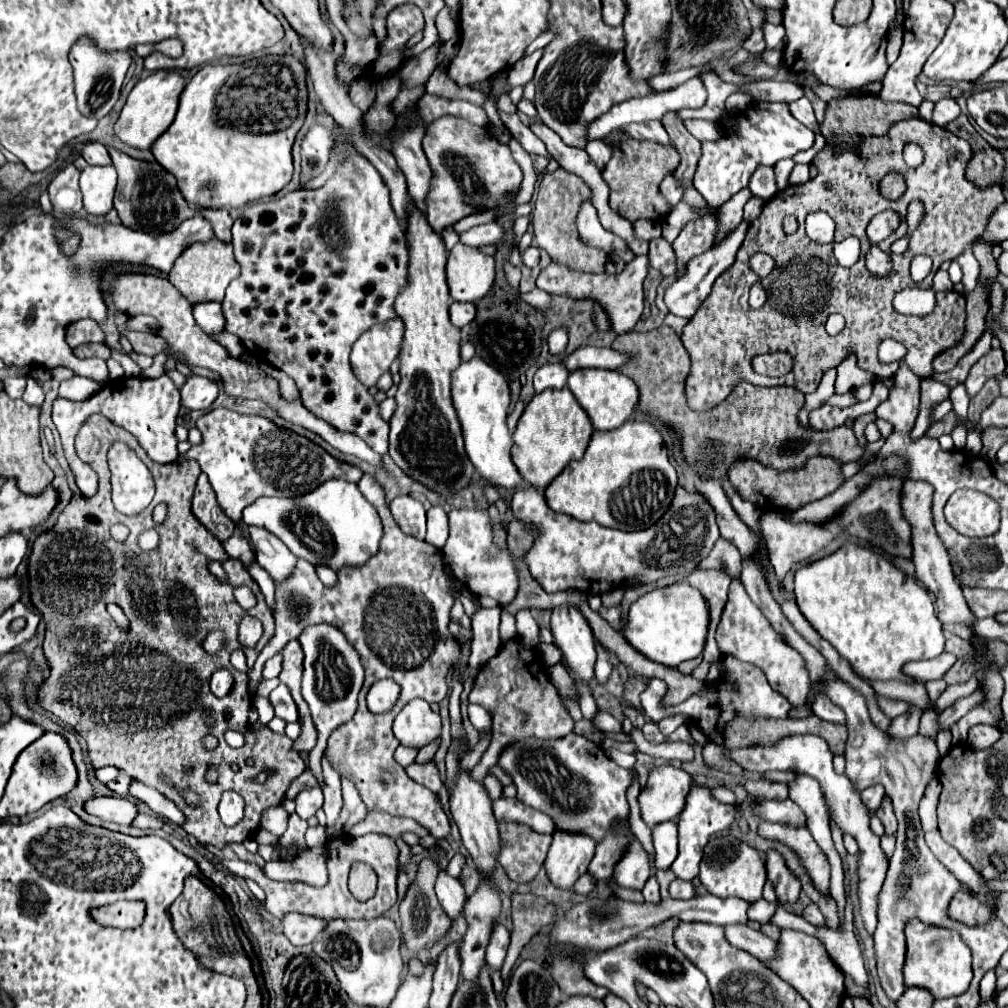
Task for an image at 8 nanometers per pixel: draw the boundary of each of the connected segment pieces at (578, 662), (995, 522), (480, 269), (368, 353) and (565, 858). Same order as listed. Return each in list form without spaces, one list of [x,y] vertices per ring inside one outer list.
[[[564,604],[564,606],[556,606],[552,610],[552,636],[556,646],[564,652],[564,658],[570,666],[570,670],[580,676],[582,680],[592,680],[594,676],[594,662],[596,662],[596,650],[594,650],[594,636],[592,630],[588,626],[588,620],[584,618],[584,614],[580,612],[578,606],[572,604]]]
[[[960,489],[950,496],[944,508],[948,524],[964,536],[990,536],[1000,526],[998,504],[973,489]]]
[[[458,242],[450,250],[446,276],[454,302],[478,302],[494,284],[494,258],[482,254],[478,248]]]
[[[400,318],[376,324],[360,336],[350,354],[350,364],[356,378],[366,386],[376,386],[378,378],[390,370],[398,358],[404,336],[404,324]]]
[[[554,832],[548,858],[544,862],[548,880],[562,890],[574,886],[574,882],[588,870],[594,856],[594,840],[584,834]]]

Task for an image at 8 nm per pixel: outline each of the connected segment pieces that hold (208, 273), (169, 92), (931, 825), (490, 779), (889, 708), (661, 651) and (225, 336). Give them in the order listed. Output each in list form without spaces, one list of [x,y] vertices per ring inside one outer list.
[[[214,238],[210,240],[210,244],[190,244],[190,248],[186,248],[186,252],[182,252],[182,256],[178,256],[178,260],[174,262],[168,280],[186,296],[190,304],[198,304],[208,300],[220,302],[224,298],[224,290],[238,274],[240,264],[234,258],[232,244]]]
[[[160,70],[160,72],[154,72],[152,76],[140,80],[132,88],[132,92],[118,116],[118,122],[114,126],[116,136],[128,146],[148,150],[154,144],[154,140],[160,134],[164,134],[164,130],[172,124],[184,86],[186,86],[186,80],[178,72],[170,72],[170,70]]]
[[[936,777],[927,785],[924,795],[920,801],[918,815],[925,833],[937,829],[936,809],[941,790],[941,783]]]
[[[486,776],[484,788],[486,788],[486,794],[490,796],[490,800],[498,800],[498,796],[502,796],[502,786],[494,776]]]
[[[876,696],[876,700],[878,700],[878,708],[882,708],[882,712],[888,718],[896,718],[908,710],[908,704],[904,700],[894,700],[894,698],[884,698],[884,696]]]
[[[674,582],[664,588],[656,588],[640,596],[628,614],[628,624],[624,628],[626,640],[650,660],[676,668],[684,660],[698,658],[706,644],[710,624],[710,612],[704,596],[686,582]]]
[[[222,332],[220,336],[210,336],[212,340],[218,340],[224,348],[226,348],[226,352],[230,352],[234,358],[240,358],[240,354],[244,352],[244,348],[242,348],[242,344],[240,344],[240,340],[234,336],[234,334],[228,334],[228,332]]]

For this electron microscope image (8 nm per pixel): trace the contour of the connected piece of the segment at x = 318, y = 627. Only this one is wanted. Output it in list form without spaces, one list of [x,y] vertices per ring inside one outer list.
[[[314,624],[302,630],[298,636],[304,652],[304,680],[302,680],[302,696],[310,706],[312,720],[318,730],[318,744],[309,754],[309,768],[316,776],[320,788],[324,788],[324,776],[321,766],[322,754],[326,748],[326,740],[330,732],[348,720],[352,720],[358,708],[358,692],[364,682],[364,668],[358,652],[352,644],[348,644],[342,630],[332,624]]]

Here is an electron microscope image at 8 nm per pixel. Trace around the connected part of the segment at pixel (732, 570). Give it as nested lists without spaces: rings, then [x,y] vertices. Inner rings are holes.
[[[718,538],[710,556],[704,558],[698,568],[702,568],[702,570],[718,568],[718,570],[728,572],[732,578],[738,578],[740,570],[742,570],[742,556],[740,556],[738,548],[734,548],[734,544],[730,544],[728,540]]]

